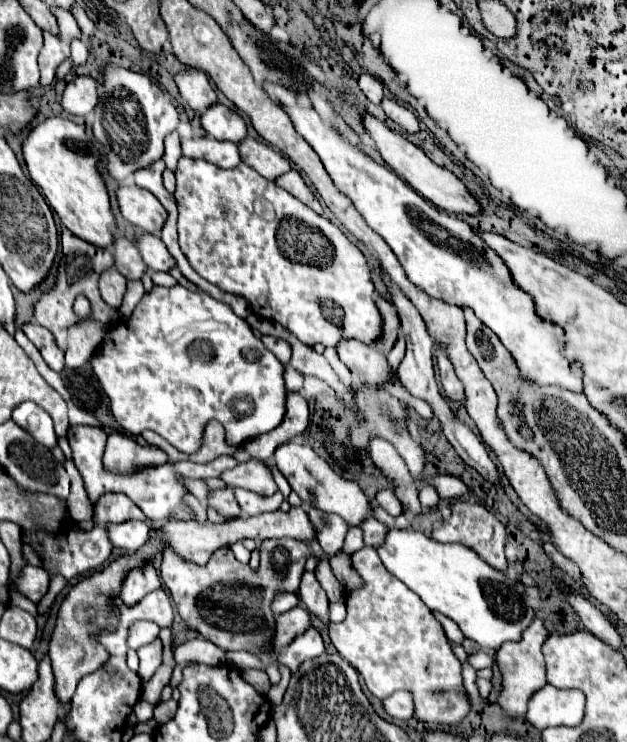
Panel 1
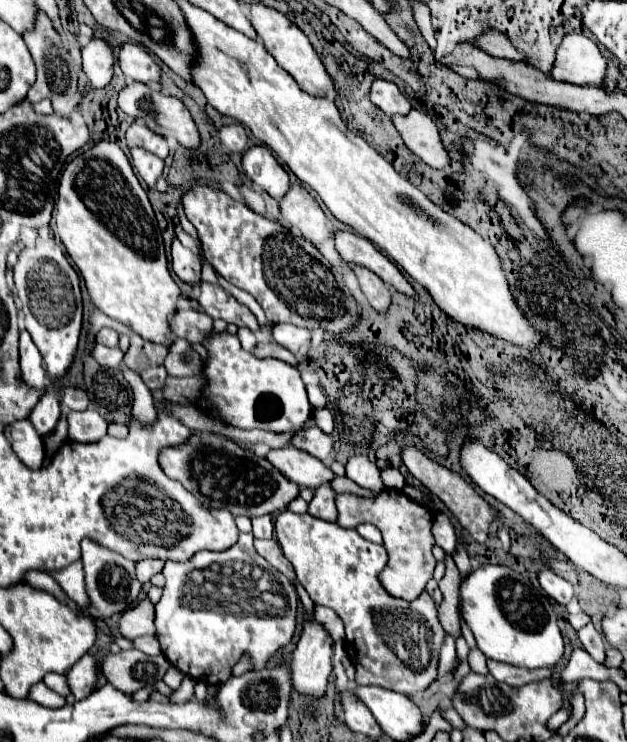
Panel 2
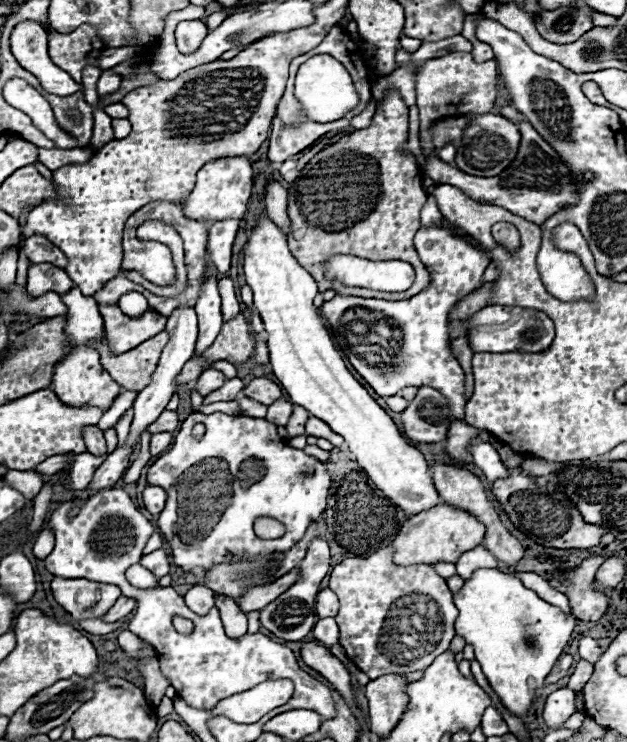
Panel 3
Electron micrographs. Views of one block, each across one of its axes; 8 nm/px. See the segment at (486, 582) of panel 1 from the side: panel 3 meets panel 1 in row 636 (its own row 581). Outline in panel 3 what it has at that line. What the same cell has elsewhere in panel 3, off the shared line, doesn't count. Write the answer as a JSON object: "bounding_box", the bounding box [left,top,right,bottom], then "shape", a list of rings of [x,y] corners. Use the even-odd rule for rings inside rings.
{"bounding_box":[454,568,576,720],"shape":[[[496,568],[474,572],[454,596],[454,604],[460,610],[456,634],[464,636],[466,642],[474,646],[476,660],[482,664],[482,672],[504,708],[520,720],[526,720],[532,708],[528,682],[534,680],[536,686],[544,686],[546,676],[558,662],[576,628],[576,618],[572,614],[562,614],[560,608],[524,588],[516,576],[502,574]]]}

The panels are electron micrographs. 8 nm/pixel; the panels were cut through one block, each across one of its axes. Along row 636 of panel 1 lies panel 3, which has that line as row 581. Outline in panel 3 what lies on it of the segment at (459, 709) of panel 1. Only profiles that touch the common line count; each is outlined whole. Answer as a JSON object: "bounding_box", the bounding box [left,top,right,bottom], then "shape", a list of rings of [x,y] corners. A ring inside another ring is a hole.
{"bounding_box":[330,548,456,680],"shape":[[[394,548],[376,550],[368,558],[348,558],[340,562],[330,574],[330,588],[340,598],[340,612],[336,622],[340,626],[340,644],[346,656],[364,672],[370,680],[384,674],[406,674],[428,668],[436,656],[448,650],[450,640],[456,636],[456,606],[452,604],[452,592],[448,584],[432,564],[398,566],[392,562]]]}

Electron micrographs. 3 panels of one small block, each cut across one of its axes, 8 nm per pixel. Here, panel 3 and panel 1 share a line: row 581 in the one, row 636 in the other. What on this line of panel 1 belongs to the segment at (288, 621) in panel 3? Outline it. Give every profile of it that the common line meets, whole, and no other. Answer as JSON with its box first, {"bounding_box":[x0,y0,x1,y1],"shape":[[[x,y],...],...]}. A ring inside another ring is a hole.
{"bounding_box":[280,628,324,672],"shape":[[[308,628],[302,636],[294,638],[292,644],[288,644],[280,652],[280,662],[286,664],[292,672],[296,672],[298,664],[304,662],[306,658],[316,658],[324,652],[324,640],[316,628]]]}

